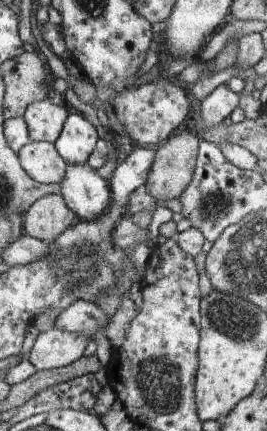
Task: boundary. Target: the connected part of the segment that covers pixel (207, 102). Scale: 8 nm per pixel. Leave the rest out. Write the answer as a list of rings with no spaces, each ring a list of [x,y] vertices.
[[[222,83],[201,101],[201,105],[202,124],[207,127],[216,126],[216,124],[222,124],[222,121],[226,120],[239,106],[239,94],[232,92],[228,83]]]

